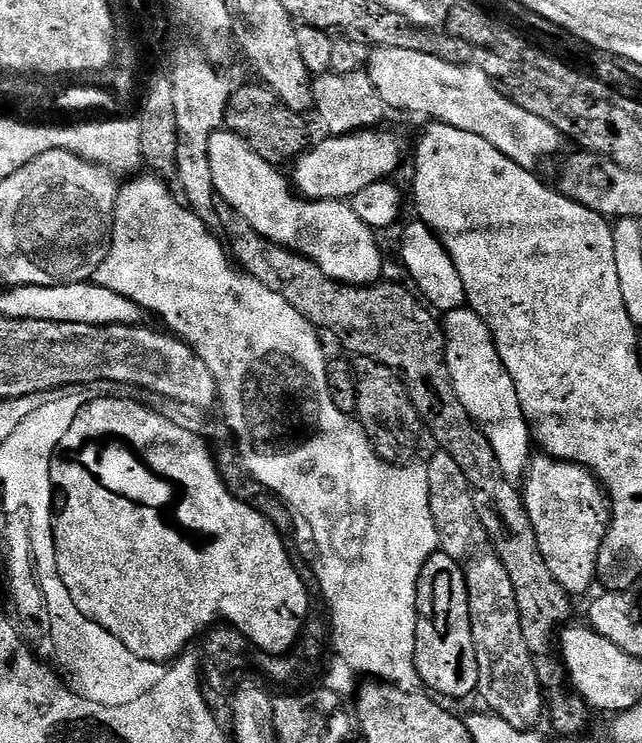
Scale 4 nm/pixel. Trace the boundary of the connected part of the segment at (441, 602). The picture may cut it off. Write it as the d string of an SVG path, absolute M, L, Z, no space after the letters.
M441 550L434 552L422 564L414 585L416 672L420 675L421 682L429 688L429 693L437 692L440 696L460 700L463 696L472 696L476 692L478 668L469 625L464 622L459 624L452 613L456 608L456 584L452 581L452 571L458 568L457 561Z

